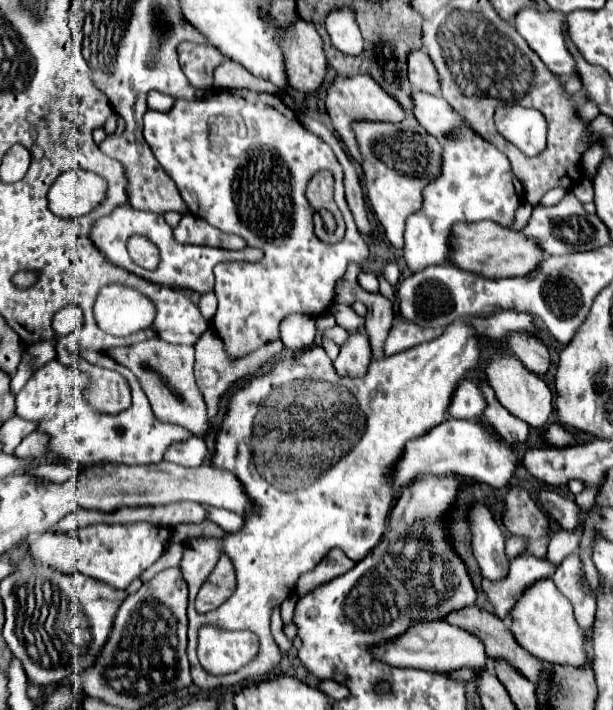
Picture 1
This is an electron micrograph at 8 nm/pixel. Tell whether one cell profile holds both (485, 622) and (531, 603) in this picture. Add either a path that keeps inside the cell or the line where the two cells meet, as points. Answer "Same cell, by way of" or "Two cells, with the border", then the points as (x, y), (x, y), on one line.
Two cells, with the border (507, 622), (516, 642), (524, 650), (530, 652), (532, 656), (539, 658), (547, 665)

